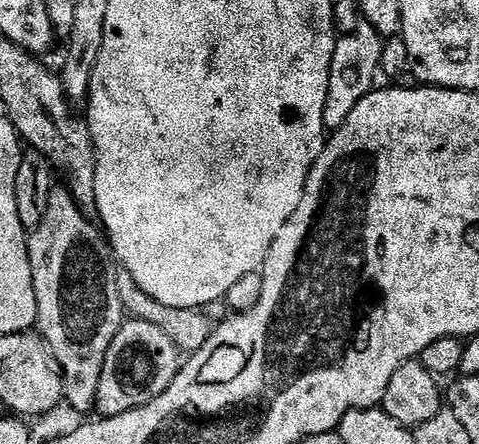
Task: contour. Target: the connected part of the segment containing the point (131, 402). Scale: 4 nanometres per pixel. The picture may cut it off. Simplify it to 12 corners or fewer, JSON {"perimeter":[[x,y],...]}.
{"perimeter":[[128,318],[113,371],[101,369],[103,417],[169,389],[181,352],[156,325]]}

